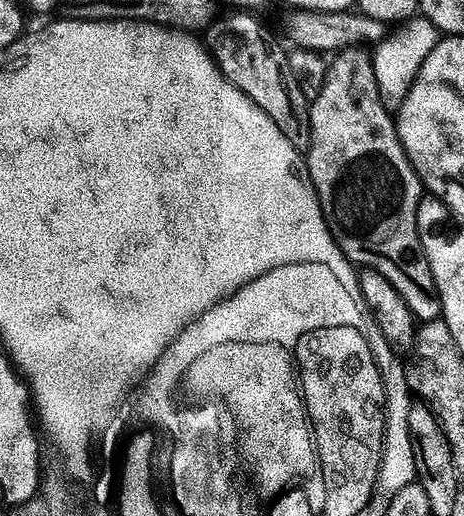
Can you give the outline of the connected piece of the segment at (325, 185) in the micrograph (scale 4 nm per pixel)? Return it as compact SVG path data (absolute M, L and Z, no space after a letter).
M343 51L336 57L339 58L327 65L327 75L323 79L321 95L317 95L317 99L310 102L311 146L305 150L305 168L307 174L311 176L315 194L319 197L319 205L323 209L323 218L326 219L327 226L331 228L331 234L335 237L336 243L339 244L339 250L343 252L352 265L372 269L381 275L385 275L385 279L389 279L389 283L393 283L397 295L401 295L401 299L405 299L405 303L409 303L409 311L413 311L416 322L438 321L443 311L441 299L437 295L437 283L433 283L433 271L429 271L429 259L425 255L425 251L421 247L421 239L417 235L417 207L419 206L419 198L424 196L425 193L423 183L419 180L415 168L409 163L409 159L405 155L403 144L395 130L395 118L392 110L387 109L381 103L381 95L377 91L377 79L373 75L370 56L363 51Z

